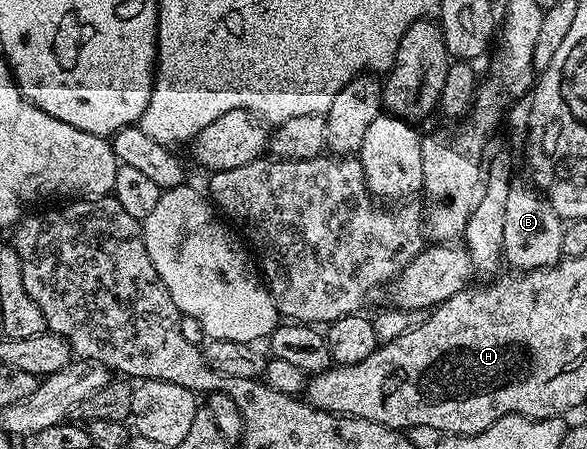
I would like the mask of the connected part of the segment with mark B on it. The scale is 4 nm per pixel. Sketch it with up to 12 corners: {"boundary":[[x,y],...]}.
{"boundary":[[512,182],[503,258],[519,273],[564,258],[564,220]]}

